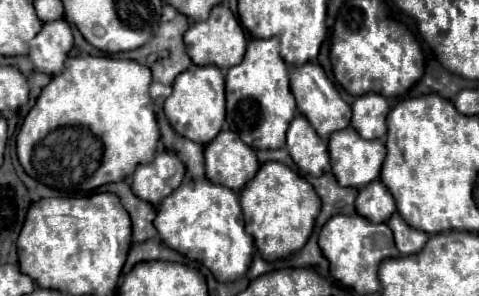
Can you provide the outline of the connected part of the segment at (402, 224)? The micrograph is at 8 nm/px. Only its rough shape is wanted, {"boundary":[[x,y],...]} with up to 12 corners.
{"boundary":[[400,213],[388,219],[396,249],[418,253],[428,235],[412,229]]}

